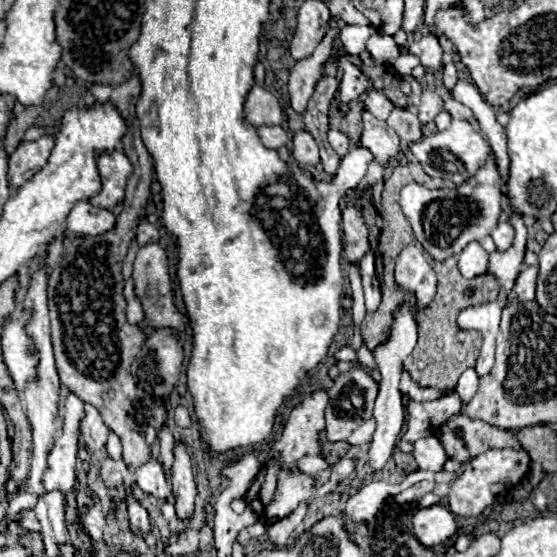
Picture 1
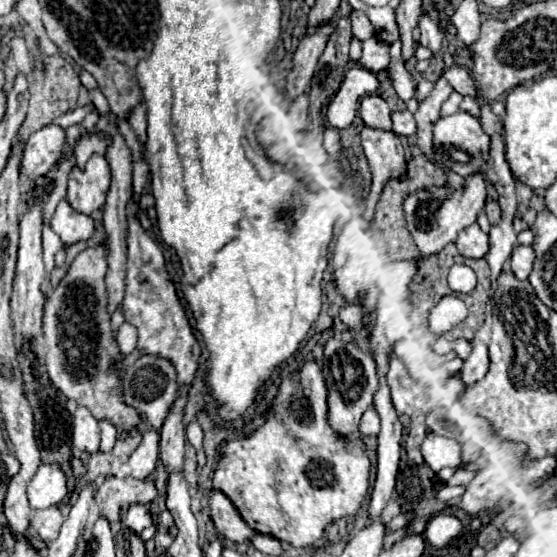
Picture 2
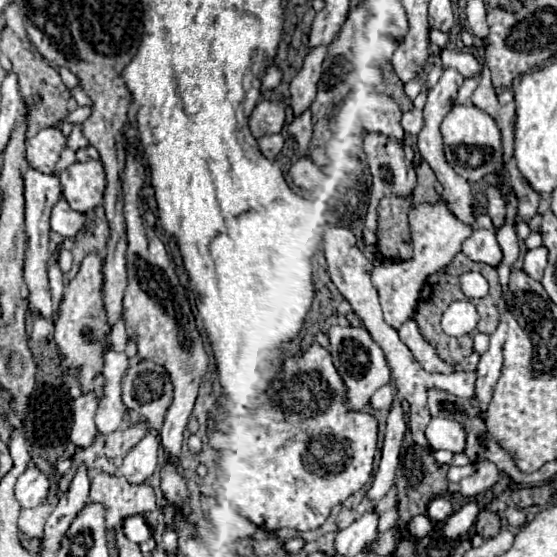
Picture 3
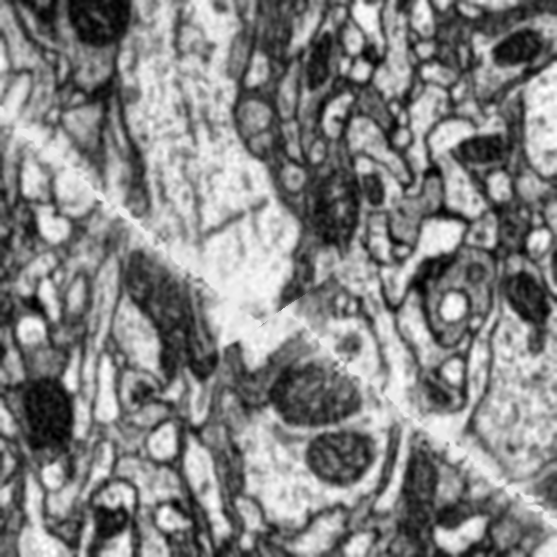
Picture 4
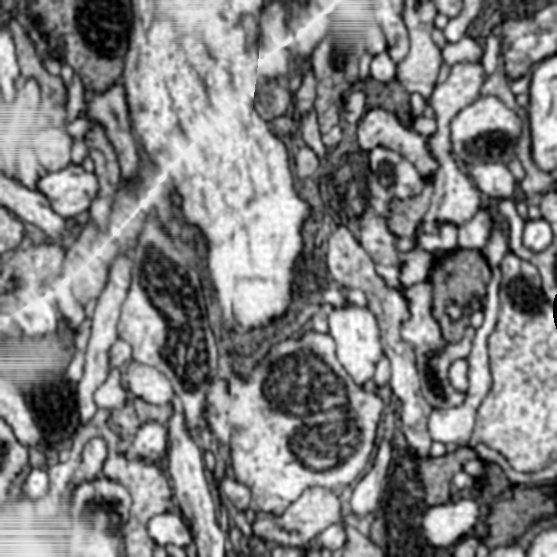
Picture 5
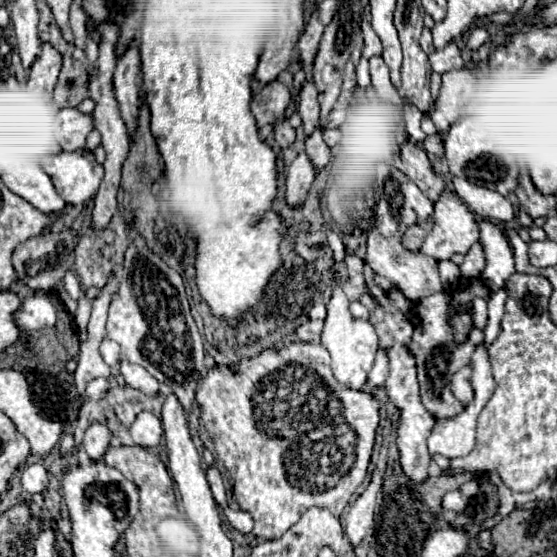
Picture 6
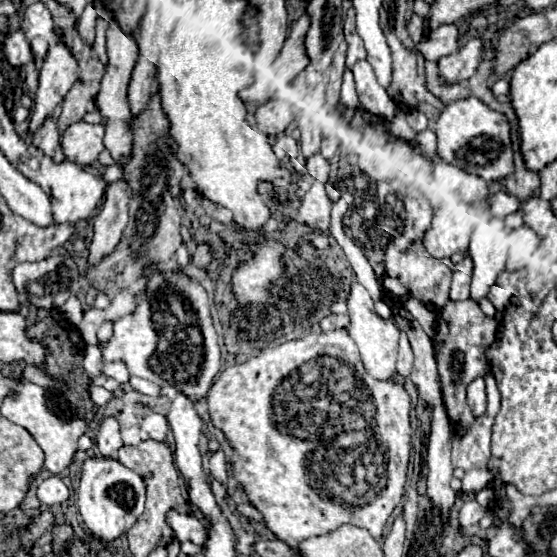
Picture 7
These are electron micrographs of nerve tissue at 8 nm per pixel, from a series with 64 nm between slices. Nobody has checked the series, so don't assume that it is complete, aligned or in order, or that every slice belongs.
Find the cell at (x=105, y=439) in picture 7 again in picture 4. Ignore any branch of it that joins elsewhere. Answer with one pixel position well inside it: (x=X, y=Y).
(x=105, y=454)

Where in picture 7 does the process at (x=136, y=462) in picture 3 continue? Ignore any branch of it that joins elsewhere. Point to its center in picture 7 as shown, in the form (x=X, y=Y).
(x=155, y=426)

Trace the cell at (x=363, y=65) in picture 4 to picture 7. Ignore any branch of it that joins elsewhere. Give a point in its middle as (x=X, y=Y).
(x=376, y=99)

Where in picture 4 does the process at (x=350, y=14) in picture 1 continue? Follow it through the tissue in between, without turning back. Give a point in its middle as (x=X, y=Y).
(x=353, y=40)

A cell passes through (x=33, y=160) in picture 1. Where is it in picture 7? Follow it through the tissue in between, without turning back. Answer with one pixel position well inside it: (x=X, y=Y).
(x=83, y=143)

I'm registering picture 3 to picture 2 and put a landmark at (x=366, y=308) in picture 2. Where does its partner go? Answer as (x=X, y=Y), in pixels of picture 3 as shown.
(x=366, y=302)

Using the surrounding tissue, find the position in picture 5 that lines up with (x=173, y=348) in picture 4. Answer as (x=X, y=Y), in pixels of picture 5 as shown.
(x=185, y=340)

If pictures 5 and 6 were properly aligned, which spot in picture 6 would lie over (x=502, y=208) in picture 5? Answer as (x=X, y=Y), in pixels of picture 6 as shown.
(x=504, y=233)

